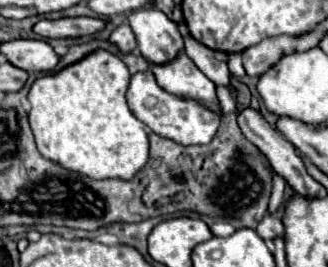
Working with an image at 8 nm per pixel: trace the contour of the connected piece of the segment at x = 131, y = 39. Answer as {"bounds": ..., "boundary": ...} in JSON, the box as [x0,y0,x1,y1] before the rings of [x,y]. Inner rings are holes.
{"bounds":[109,24,137,52],"boundary":[[[129,24],[117,26],[117,28],[113,30],[113,34],[109,36],[109,40],[111,40],[113,44],[117,44],[117,48],[119,48],[121,52],[133,52],[133,50],[137,48],[137,40],[135,40],[135,34],[133,34],[133,30],[131,30]]]}

